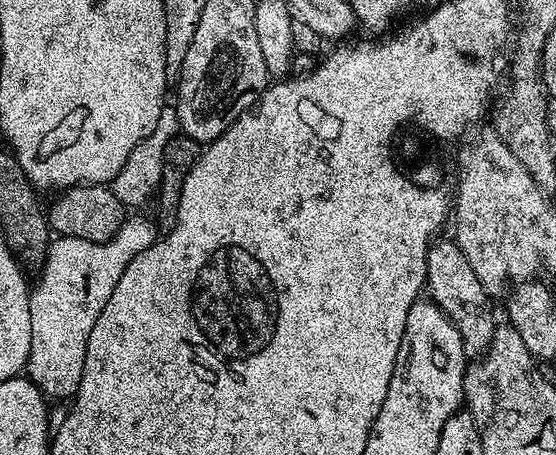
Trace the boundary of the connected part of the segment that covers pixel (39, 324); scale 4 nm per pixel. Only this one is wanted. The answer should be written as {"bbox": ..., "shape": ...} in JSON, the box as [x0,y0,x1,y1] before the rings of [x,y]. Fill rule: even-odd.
{"bbox":[26,215,158,399],"shape":[[[128,215],[109,241],[87,242],[57,236],[51,242],[50,263],[39,270],[40,278],[36,283],[34,281],[28,294],[30,355],[26,373],[40,386],[45,398],[71,399],[76,396],[82,367],[86,363],[90,331],[94,331],[94,323],[98,323],[98,315],[102,315],[102,307],[106,307],[106,299],[110,299],[130,259],[157,241],[158,229],[153,222],[152,225],[144,217]]]}

